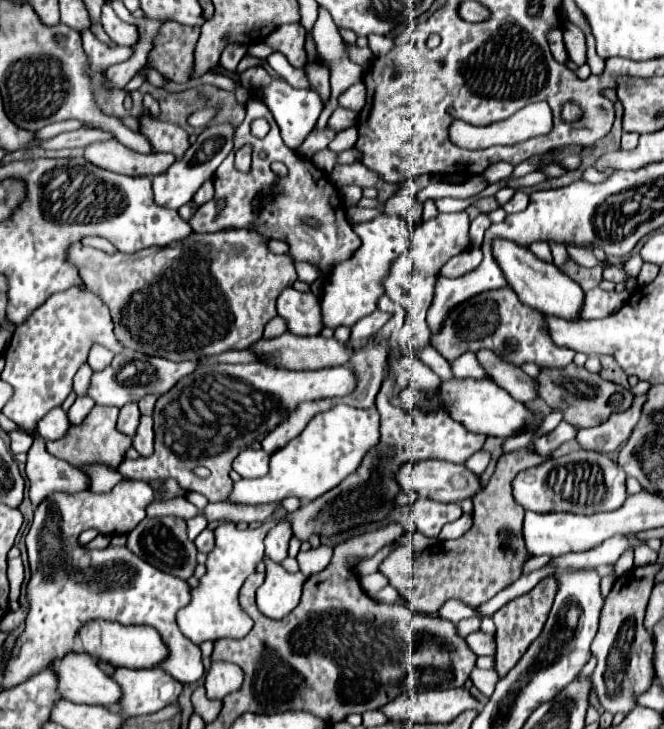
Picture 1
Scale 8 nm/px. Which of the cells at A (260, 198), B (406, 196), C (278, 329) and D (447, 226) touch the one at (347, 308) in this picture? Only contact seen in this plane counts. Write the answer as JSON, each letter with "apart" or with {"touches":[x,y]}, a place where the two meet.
{"A":{"touches":[347,257]},"B":{"touches":[397,216]},"C":"apart","D":{"touches":[396,259]}}

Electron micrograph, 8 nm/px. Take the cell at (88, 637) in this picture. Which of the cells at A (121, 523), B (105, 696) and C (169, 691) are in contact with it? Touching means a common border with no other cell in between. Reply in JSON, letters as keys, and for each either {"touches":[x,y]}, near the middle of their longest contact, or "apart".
{"A":{"touches":[127,625]},"B":{"touches":[88,653]},"C":{"touches":[137,668]}}

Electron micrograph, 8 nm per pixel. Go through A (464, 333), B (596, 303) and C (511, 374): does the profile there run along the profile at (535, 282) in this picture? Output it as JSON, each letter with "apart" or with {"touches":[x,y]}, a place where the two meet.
{"A":{"touches":[523,302]},"B":{"touches":[581,304]},"C":"apart"}

